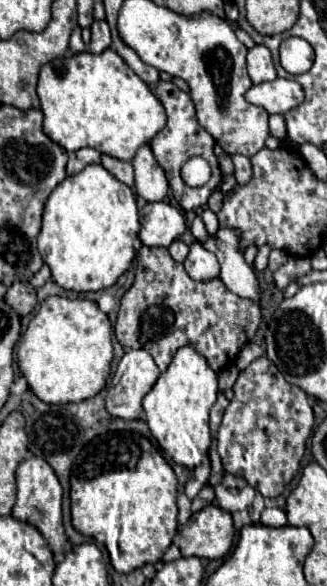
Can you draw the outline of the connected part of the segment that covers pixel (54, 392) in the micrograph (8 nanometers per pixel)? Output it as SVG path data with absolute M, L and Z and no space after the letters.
M49 296L31 318L29 328L21 336L17 344L17 366L25 380L29 382L29 390L47 404L69 404L93 398L107 382L113 360L111 348L111 324L109 318L97 308L95 302L85 298L61 298Z

